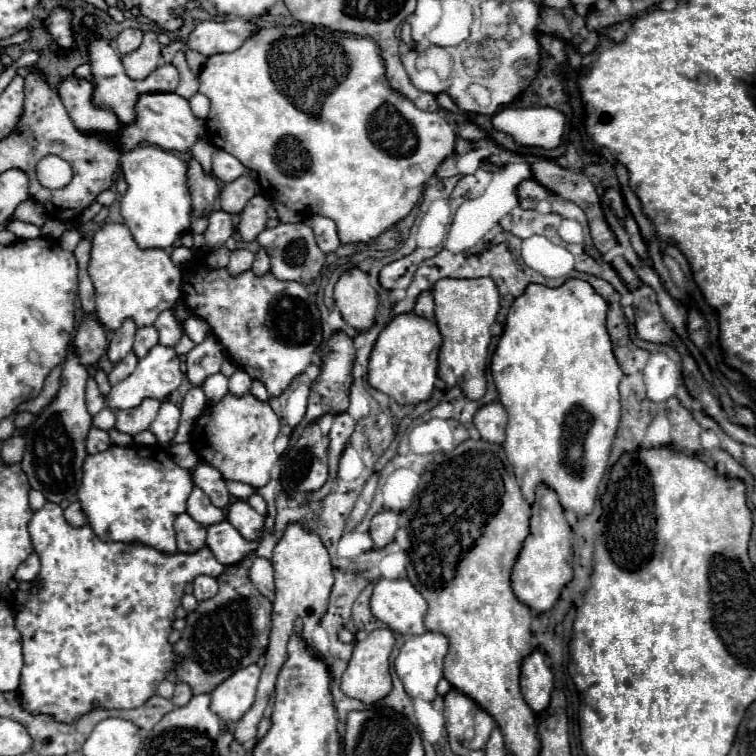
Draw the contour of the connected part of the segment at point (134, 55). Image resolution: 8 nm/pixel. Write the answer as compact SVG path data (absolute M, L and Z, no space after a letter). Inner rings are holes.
M147 32L143 36L143 44L133 50L131 54L123 56L123 66L129 78L133 80L143 80L147 78L161 62L161 46L157 42L155 32Z

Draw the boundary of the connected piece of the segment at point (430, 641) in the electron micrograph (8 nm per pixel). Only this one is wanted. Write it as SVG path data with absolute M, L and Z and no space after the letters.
M425 632L421 636L407 636L405 644L395 658L395 672L401 678L405 692L411 698L433 702L437 698L437 684L443 678L443 660L449 650L449 640L437 632Z

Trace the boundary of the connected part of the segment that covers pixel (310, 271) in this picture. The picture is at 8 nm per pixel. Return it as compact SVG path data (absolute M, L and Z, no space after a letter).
M307 222L279 224L277 228L267 228L259 234L257 242L261 244L261 248L267 250L269 258L271 258L271 274L277 280L311 284L319 276L319 272L325 264L325 252L319 250L317 242L315 242L315 234Z

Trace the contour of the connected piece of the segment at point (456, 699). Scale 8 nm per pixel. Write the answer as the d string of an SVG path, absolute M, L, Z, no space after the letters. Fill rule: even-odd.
M451 688L445 696L445 728L451 746L459 744L467 750L483 750L493 726L495 720L481 706Z

